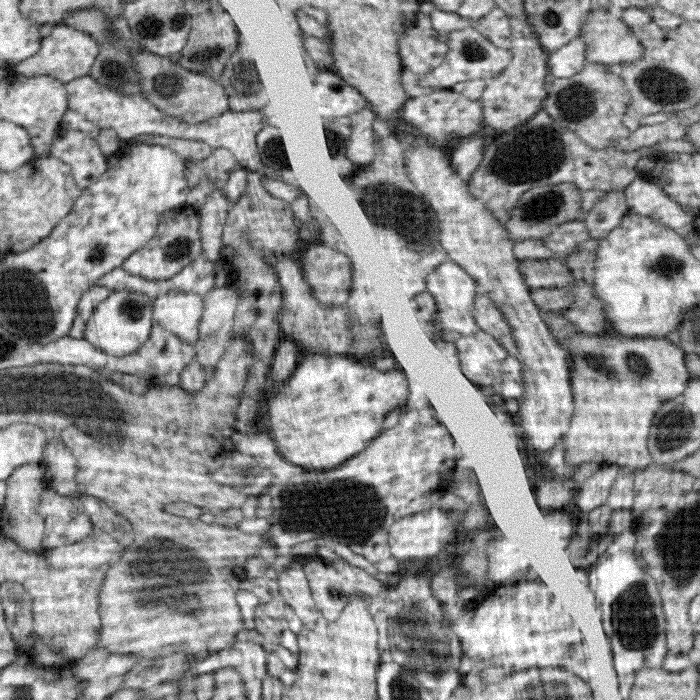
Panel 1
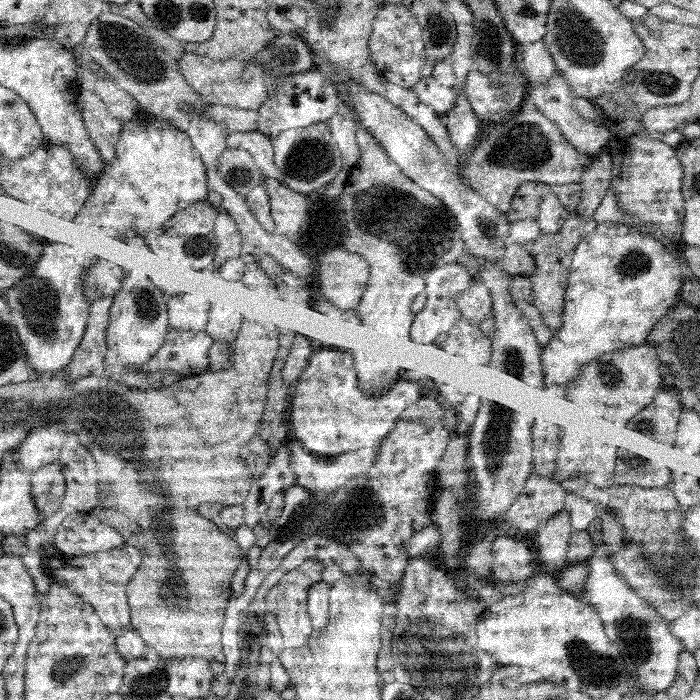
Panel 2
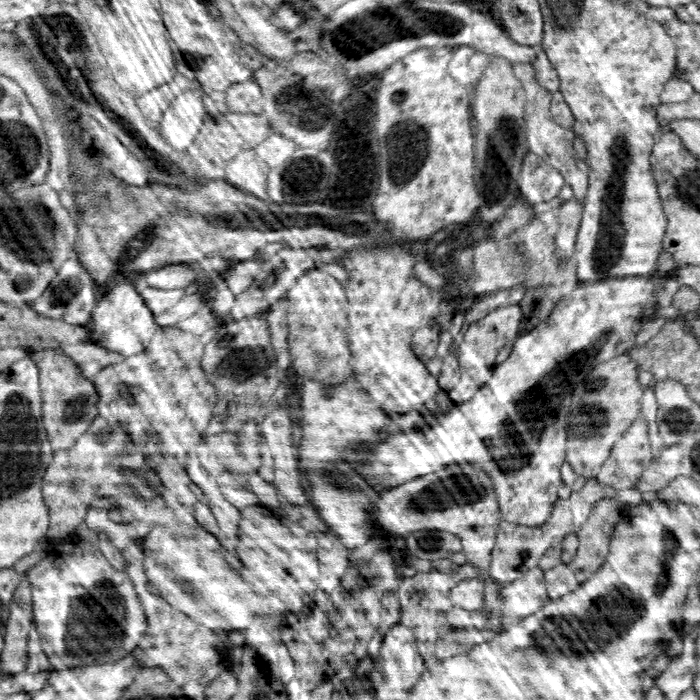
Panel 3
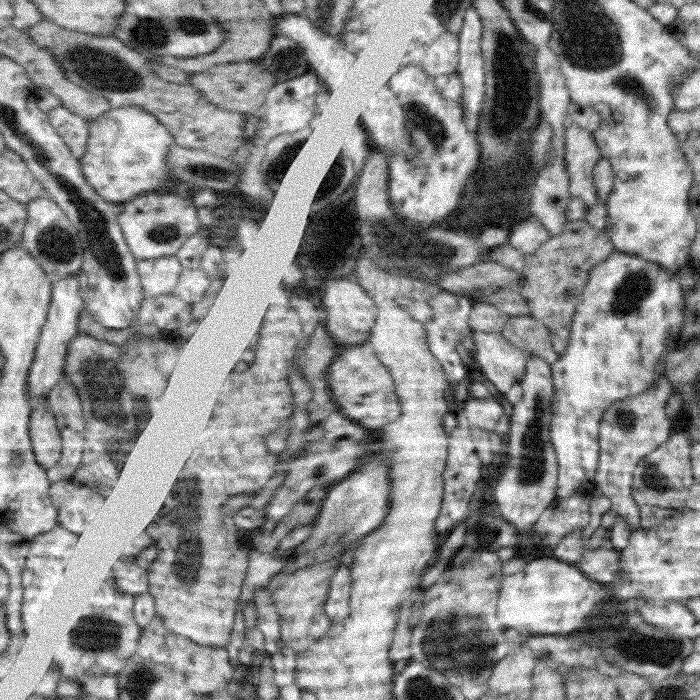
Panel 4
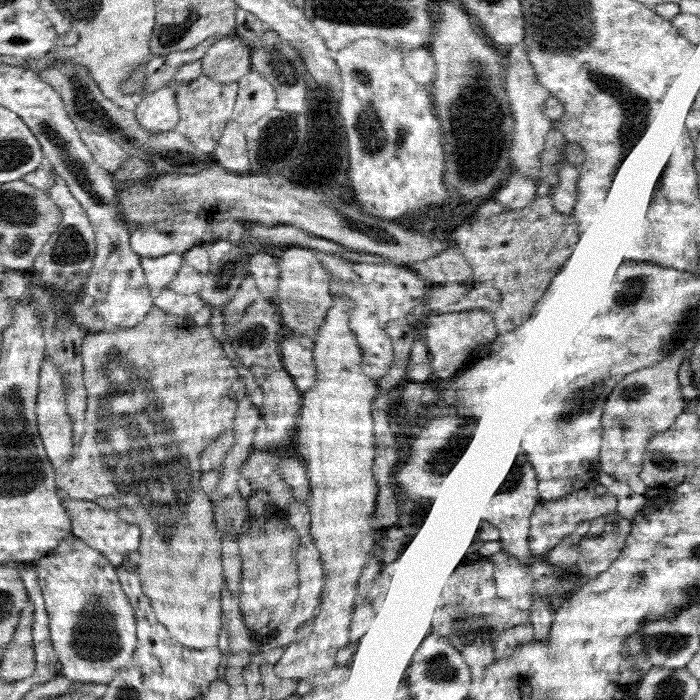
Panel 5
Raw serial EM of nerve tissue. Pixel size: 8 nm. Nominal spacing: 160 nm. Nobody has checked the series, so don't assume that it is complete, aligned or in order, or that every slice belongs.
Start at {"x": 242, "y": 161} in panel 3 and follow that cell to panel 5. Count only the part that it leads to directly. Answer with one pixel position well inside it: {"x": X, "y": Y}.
{"x": 232, "y": 150}

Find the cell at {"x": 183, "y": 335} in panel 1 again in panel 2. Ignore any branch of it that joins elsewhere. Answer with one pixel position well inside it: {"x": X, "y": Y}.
{"x": 191, "y": 311}

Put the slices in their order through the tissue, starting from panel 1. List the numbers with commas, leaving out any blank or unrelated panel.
1, 2, 4, 5, 3

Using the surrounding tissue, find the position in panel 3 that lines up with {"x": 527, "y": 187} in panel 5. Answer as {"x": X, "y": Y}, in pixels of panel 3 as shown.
{"x": 541, "y": 196}

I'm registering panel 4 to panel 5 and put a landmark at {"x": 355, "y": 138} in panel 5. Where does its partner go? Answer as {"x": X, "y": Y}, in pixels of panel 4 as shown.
{"x": 390, "y": 165}

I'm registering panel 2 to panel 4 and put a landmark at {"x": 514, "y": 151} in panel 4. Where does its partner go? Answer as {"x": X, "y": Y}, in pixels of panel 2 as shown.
{"x": 508, "y": 141}

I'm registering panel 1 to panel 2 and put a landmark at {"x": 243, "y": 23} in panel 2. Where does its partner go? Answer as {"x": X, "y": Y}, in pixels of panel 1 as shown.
{"x": 215, "y": 24}

